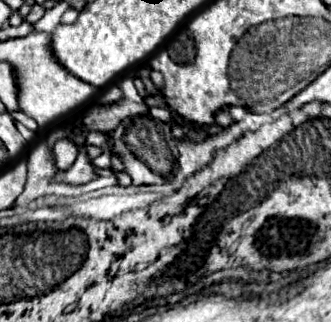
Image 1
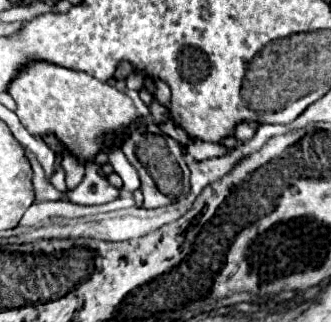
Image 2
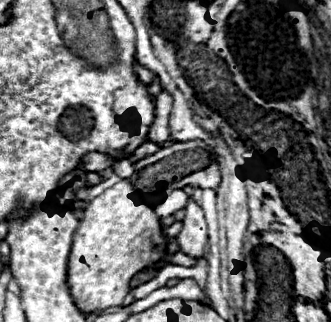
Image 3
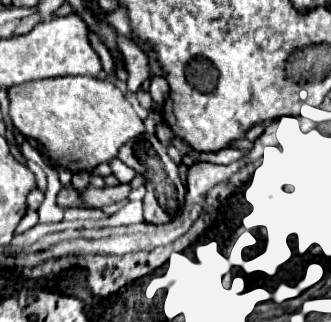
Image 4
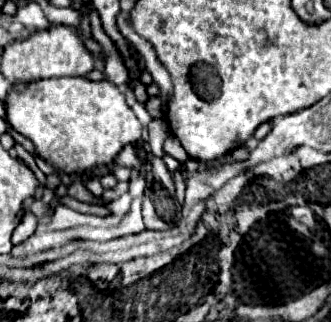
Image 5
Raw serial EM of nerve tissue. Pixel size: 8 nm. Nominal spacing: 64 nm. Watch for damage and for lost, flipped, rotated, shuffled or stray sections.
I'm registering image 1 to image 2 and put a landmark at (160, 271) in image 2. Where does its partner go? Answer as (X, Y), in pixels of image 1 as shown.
(151, 259)

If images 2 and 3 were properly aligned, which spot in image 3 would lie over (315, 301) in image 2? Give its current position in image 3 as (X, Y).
(318, 24)

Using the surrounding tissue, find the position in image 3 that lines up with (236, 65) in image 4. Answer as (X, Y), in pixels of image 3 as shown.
(76, 83)

